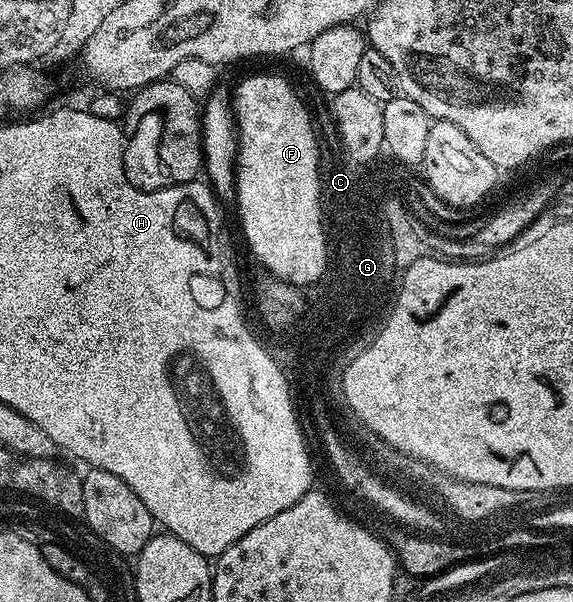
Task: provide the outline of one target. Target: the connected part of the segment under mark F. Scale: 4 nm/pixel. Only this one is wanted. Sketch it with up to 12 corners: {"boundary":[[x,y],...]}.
{"boundary":[[291,80],[232,91],[249,250],[322,271],[315,150]]}

